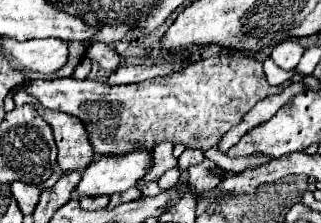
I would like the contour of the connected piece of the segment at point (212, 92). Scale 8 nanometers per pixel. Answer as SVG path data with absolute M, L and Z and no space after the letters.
M222 54L212 56L200 62L194 62L194 66L188 66L182 70L182 74L174 74L174 78L154 78L140 84L128 84L128 86L108 86L108 82L94 82L94 80L76 80L76 78L58 78L58 80L30 80L24 92L32 94L42 102L44 108L60 110L66 114L72 114L80 118L88 130L90 142L98 156L106 154L124 154L134 150L134 144L142 144L142 148L152 150L158 142L172 142L172 144L186 144L188 148L200 148L208 150L210 146L218 144L220 138L240 124L242 116L262 98L280 94L289 81L280 86L271 86L266 82L266 74L262 68L262 62L256 56L250 54Z

